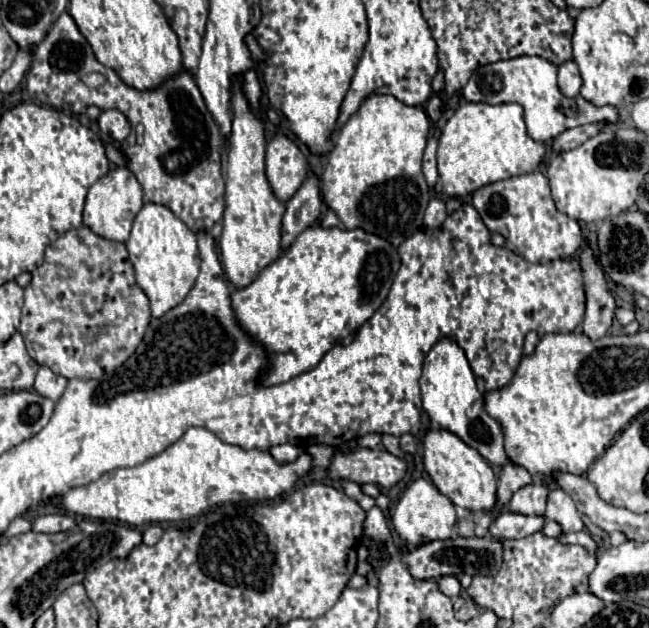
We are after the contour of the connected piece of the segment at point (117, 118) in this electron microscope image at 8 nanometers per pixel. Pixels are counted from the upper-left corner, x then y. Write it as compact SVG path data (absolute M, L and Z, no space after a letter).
M109 109L109 111L103 111L101 117L99 117L99 129L105 137L113 139L113 141L125 141L129 131L131 131L131 125L127 121L127 117L117 111L117 109Z

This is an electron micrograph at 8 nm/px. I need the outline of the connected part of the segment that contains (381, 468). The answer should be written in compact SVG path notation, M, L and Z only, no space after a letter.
M351 445L353 453L335 451L333 463L329 467L329 479L341 481L351 479L359 485L377 483L383 489L395 487L405 475L405 463L391 455L385 449L365 449L359 445Z

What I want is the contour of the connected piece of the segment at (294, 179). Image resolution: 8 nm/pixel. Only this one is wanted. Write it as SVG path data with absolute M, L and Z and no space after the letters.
M275 135L267 145L265 173L275 197L289 201L307 177L307 159L291 139Z

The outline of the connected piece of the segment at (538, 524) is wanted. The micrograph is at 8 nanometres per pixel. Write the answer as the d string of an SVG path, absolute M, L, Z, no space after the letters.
M503 511L489 527L491 537L495 539L523 539L531 533L537 533L543 529L545 517L535 517L535 515L521 515L521 513L511 513Z

